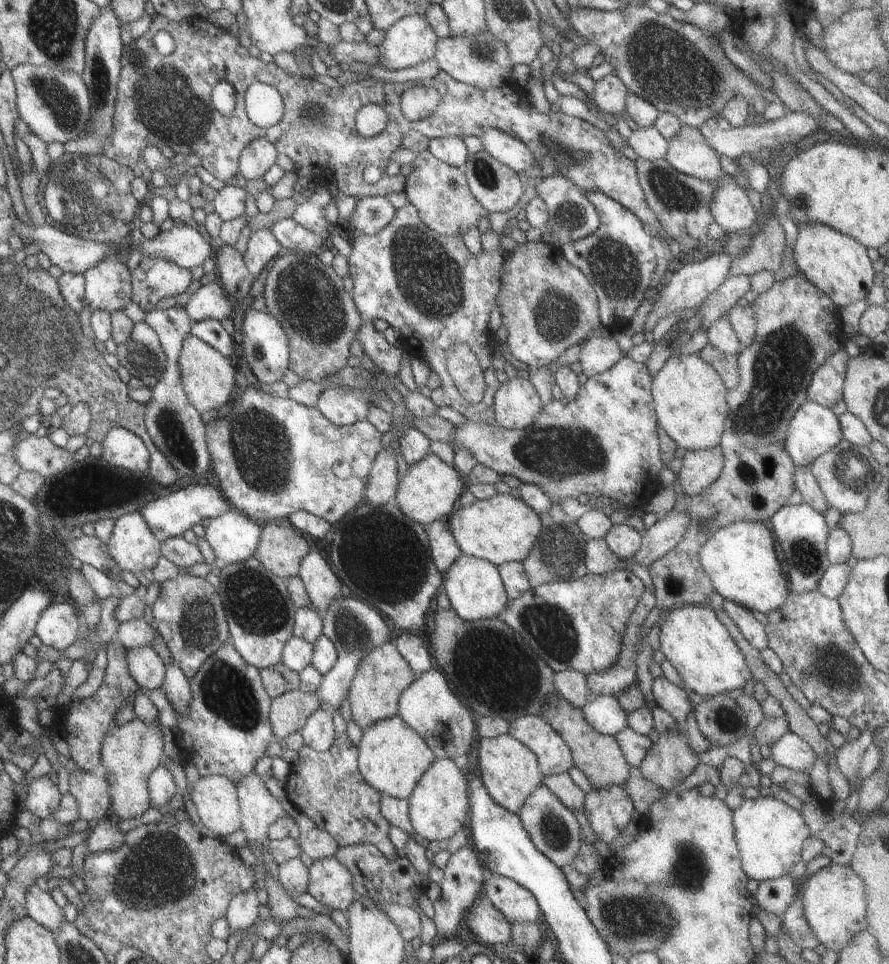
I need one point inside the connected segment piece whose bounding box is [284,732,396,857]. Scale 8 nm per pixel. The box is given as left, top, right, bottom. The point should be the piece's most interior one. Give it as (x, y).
(326, 786)

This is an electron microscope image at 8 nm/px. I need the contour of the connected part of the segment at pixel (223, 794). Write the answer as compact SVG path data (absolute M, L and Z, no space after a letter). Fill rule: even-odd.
M206 774L192 784L191 795L187 801L194 822L208 834L222 838L240 828L240 810L236 797L236 786L223 775Z

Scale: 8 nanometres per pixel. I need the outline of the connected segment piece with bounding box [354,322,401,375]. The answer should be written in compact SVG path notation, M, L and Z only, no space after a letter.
M363 322L354 334L354 339L360 342L365 356L383 373L397 374L401 349L389 345L381 332L375 330L371 322Z

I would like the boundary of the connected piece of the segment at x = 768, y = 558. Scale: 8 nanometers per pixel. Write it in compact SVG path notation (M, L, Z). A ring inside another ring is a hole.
M735 521L716 530L700 545L698 561L701 568L710 578L714 591L721 596L723 601L731 601L749 610L758 610L768 613L779 608L789 594L789 586L786 574L781 571L779 562L773 551L773 538L771 531L760 521Z

